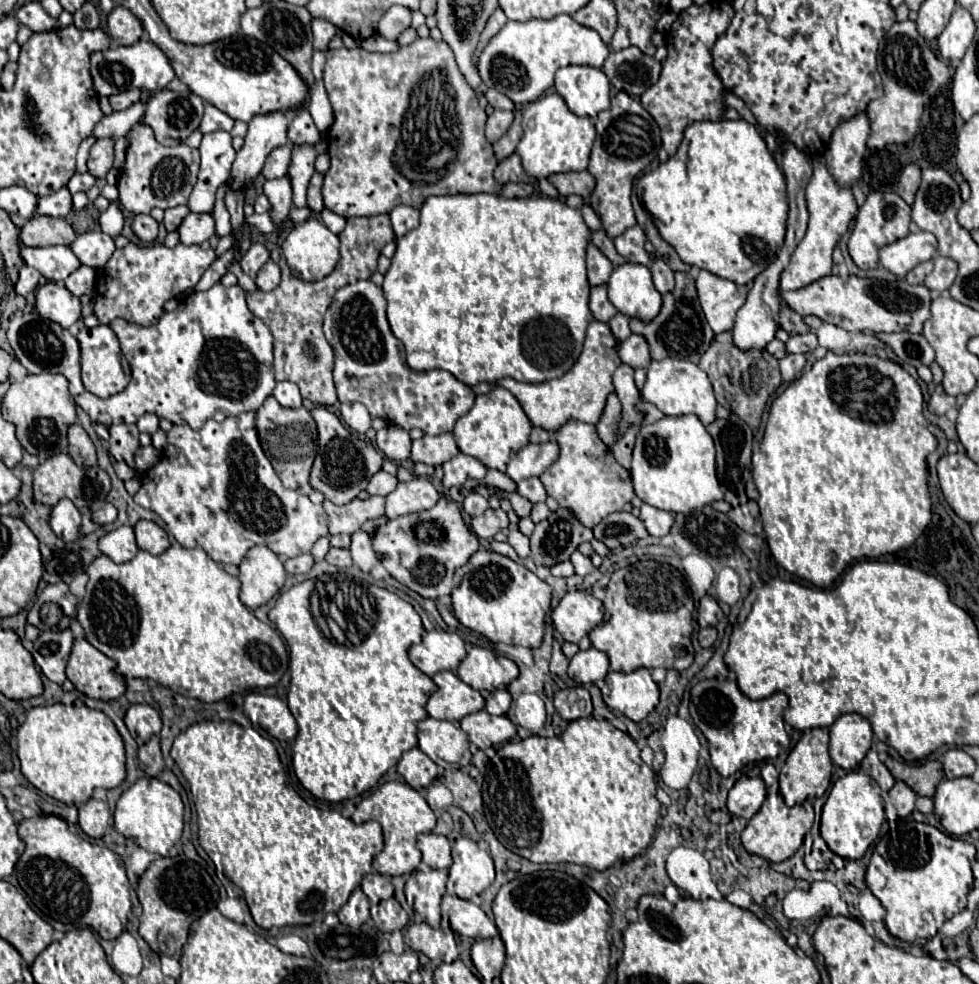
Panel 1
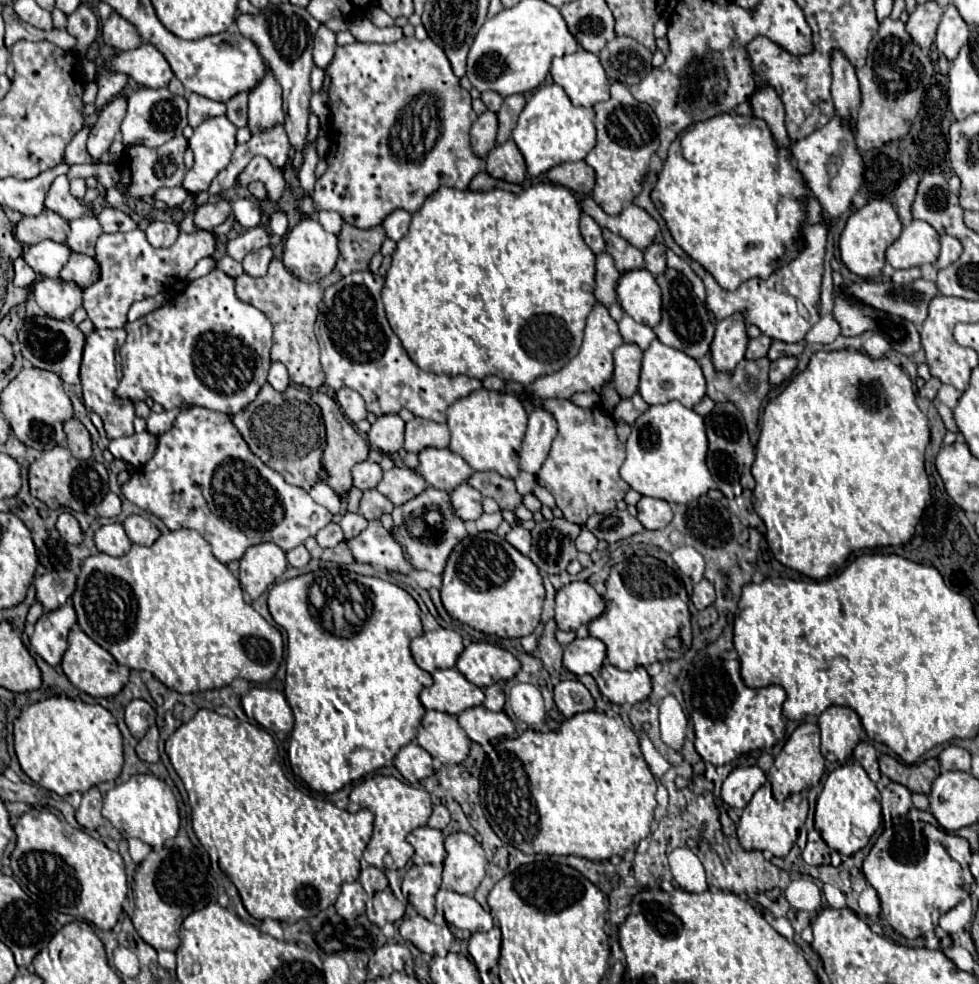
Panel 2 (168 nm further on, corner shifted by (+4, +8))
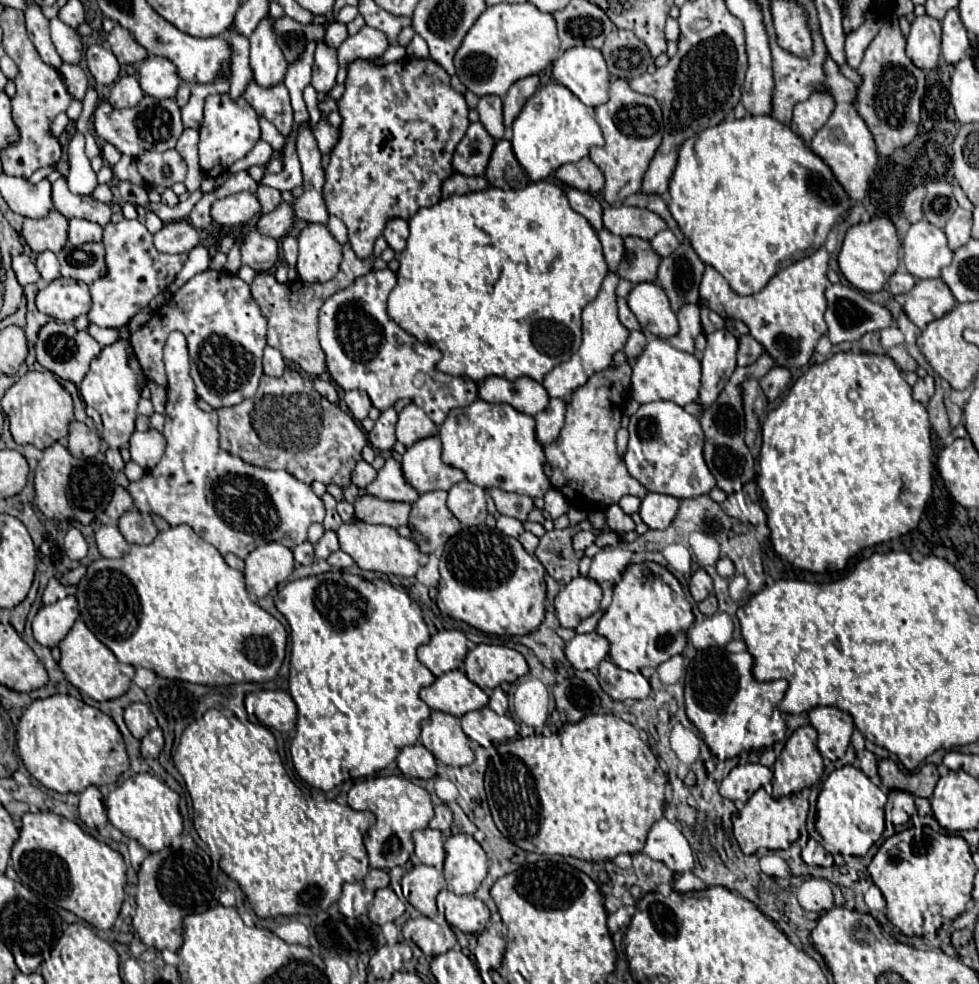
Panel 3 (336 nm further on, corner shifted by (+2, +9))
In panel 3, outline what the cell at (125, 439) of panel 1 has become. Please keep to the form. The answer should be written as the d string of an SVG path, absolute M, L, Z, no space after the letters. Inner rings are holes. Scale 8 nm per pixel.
M122 327L118 341L102 347L100 355L90 363L90 371L80 383L80 393L86 405L94 407L102 415L102 423L104 423L102 435L110 447L118 447L118 449L126 447L126 441L130 439L130 433L134 431L140 391L144 385L146 385L146 377L142 375L140 365L136 363L136 357L132 355L128 327Z

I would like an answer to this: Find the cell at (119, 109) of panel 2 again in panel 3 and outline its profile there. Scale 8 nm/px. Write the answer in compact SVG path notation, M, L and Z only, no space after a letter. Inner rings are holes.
M126 75L126 77L120 77L120 79L112 85L108 103L110 103L112 107L116 107L116 109L126 109L126 107L134 107L142 97L144 97L144 93L142 93L136 77Z

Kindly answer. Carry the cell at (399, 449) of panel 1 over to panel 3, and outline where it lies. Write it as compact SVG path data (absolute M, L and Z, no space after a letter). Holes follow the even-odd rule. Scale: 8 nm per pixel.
M394 407L382 411L378 421L374 423L374 429L368 433L370 445L376 451L392 451L394 449L394 445L396 445L396 421L398 421L398 413L394 411Z

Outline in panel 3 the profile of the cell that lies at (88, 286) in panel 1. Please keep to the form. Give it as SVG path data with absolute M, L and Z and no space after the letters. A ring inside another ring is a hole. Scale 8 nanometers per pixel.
M84 243L84 245L66 245L58 253L58 261L62 267L62 277L70 277L84 283L94 283L106 275L104 265L104 249L100 243Z

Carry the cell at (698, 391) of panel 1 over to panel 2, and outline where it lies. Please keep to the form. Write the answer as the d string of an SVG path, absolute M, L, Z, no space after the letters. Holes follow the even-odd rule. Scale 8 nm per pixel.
M654 340L642 358L642 372L640 372L640 386L638 392L644 402L648 404L666 404L670 400L678 400L686 408L692 408L706 396L706 380L702 376L700 364L690 358L688 354Z

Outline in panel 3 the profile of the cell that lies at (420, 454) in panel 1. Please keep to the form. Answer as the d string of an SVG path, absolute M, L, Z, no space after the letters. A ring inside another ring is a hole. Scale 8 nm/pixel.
M410 403L398 413L396 437L402 445L412 447L416 441L434 435L438 435L438 427L434 425L434 421L430 421L430 417L426 417L426 413L418 405Z

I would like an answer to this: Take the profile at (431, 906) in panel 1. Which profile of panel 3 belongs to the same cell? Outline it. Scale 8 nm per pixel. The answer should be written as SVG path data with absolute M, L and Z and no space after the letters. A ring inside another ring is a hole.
M418 865L408 873L410 879L410 897L408 903L416 907L422 915L434 919L436 909L436 895L446 887L442 871L428 865Z

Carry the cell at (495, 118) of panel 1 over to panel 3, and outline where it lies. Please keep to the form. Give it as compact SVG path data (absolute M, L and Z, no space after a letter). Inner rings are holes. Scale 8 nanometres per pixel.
M480 121L470 123L464 139L454 153L454 169L462 175L482 175L496 139L484 129Z

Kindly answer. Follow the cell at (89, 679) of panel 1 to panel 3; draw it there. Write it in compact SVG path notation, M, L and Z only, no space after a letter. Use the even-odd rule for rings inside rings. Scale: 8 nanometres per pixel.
M76 621L74 627L68 631L68 635L62 639L60 643L60 653L62 653L62 659L60 659L60 669L64 671L66 679L82 693L82 695L88 695L92 697L94 701L108 701L108 699L116 699L116 697L122 697L130 683L132 683L132 675L134 675L134 669L130 665L122 665L114 653L104 645L100 643L94 633L84 625L84 621Z

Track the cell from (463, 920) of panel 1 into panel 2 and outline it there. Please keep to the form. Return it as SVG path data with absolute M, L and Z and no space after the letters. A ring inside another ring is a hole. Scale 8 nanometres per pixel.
M452 890L444 900L444 918L448 924L460 930L470 930L472 934L490 930L494 926L490 912L486 912L472 896L462 896Z

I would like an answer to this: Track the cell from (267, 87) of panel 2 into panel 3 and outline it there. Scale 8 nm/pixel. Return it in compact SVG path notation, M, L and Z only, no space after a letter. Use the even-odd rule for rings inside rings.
M270 17L260 21L258 29L250 35L250 67L254 73L254 83L262 89L276 87L284 83L286 77L286 61L278 43L274 41L274 33L270 33Z

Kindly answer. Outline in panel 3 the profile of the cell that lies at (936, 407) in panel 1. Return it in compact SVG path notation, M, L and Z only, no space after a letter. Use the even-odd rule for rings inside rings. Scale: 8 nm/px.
M926 375L924 379L918 379L918 383L914 385L914 399L926 405L932 395L934 395L934 379L930 375Z

